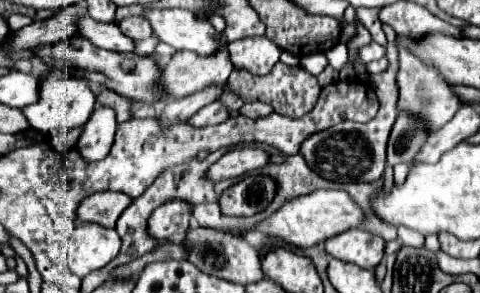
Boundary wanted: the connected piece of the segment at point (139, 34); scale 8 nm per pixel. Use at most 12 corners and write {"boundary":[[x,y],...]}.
{"boundary":[[144,16],[124,18],[118,26],[128,38],[152,36],[152,26]]}

